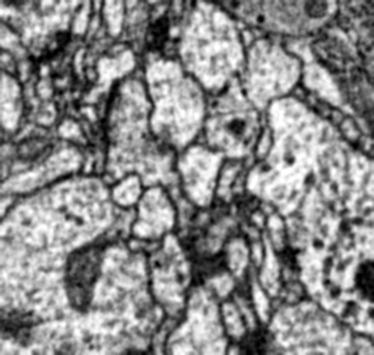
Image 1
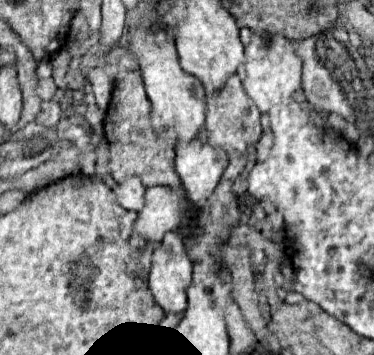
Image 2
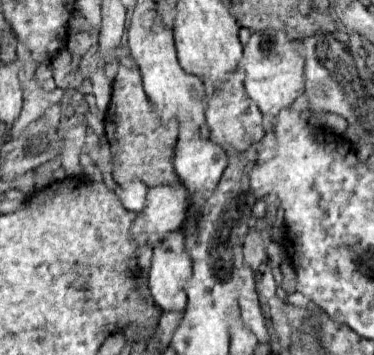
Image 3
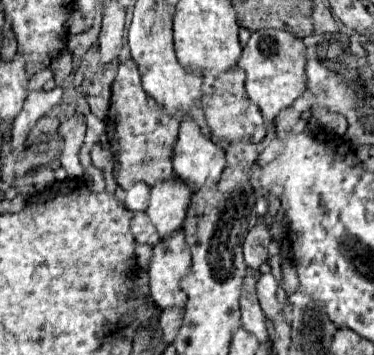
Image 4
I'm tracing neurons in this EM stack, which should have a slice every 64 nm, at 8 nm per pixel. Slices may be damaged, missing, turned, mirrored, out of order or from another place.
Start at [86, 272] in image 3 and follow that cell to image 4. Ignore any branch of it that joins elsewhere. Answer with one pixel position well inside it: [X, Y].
[54, 281]

